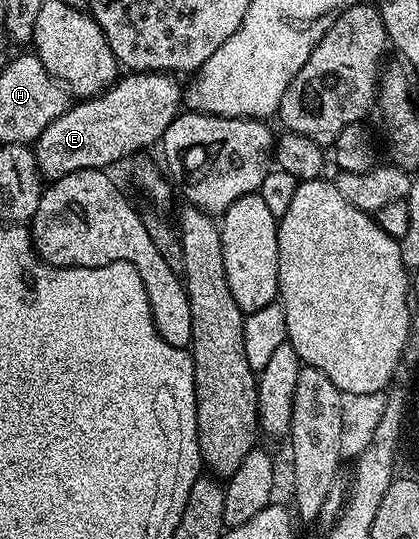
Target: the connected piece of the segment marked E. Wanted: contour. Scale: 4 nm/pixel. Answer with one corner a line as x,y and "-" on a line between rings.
161,71
127,73
116,78
102,95
92,95
82,101
72,102
64,115
45,125
43,132
35,138
33,150
39,174
44,180
54,181
85,169
111,169
114,163
119,163
154,143
156,146
162,140
165,129
169,129
169,125
181,111
184,88
175,79
178,78
174,74

